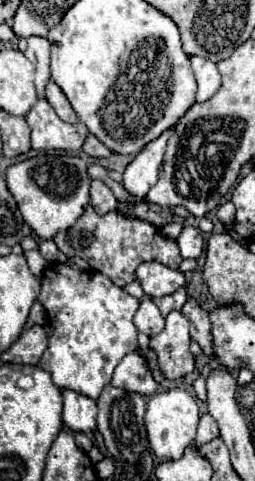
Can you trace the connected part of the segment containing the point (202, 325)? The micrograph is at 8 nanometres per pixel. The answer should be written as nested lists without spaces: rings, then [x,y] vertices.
[[[189,298],[183,306],[183,314],[191,320],[191,338],[203,348],[207,358],[213,358],[213,340],[211,340],[211,320],[203,306],[195,298]]]

